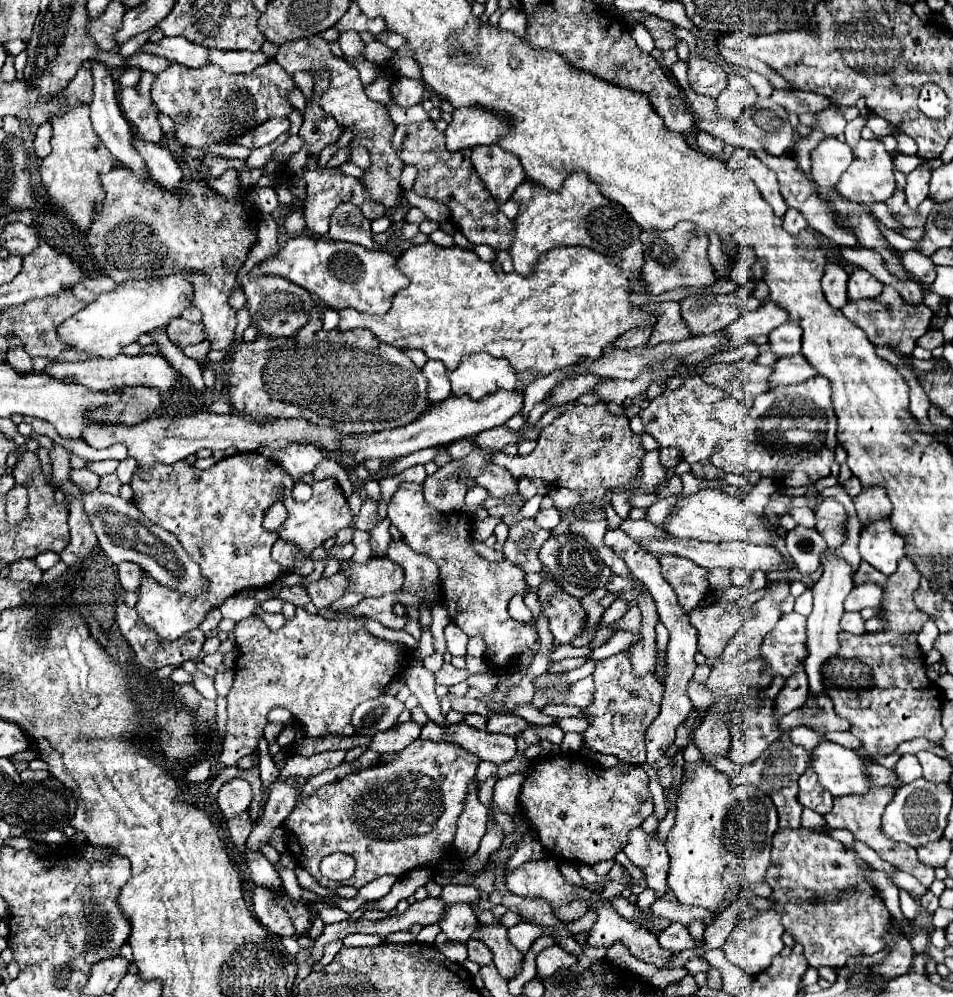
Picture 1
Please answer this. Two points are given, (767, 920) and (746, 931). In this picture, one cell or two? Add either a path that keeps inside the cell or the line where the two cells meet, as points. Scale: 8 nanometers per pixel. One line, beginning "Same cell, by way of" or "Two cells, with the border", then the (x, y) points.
Same cell, by way of (756, 924)

